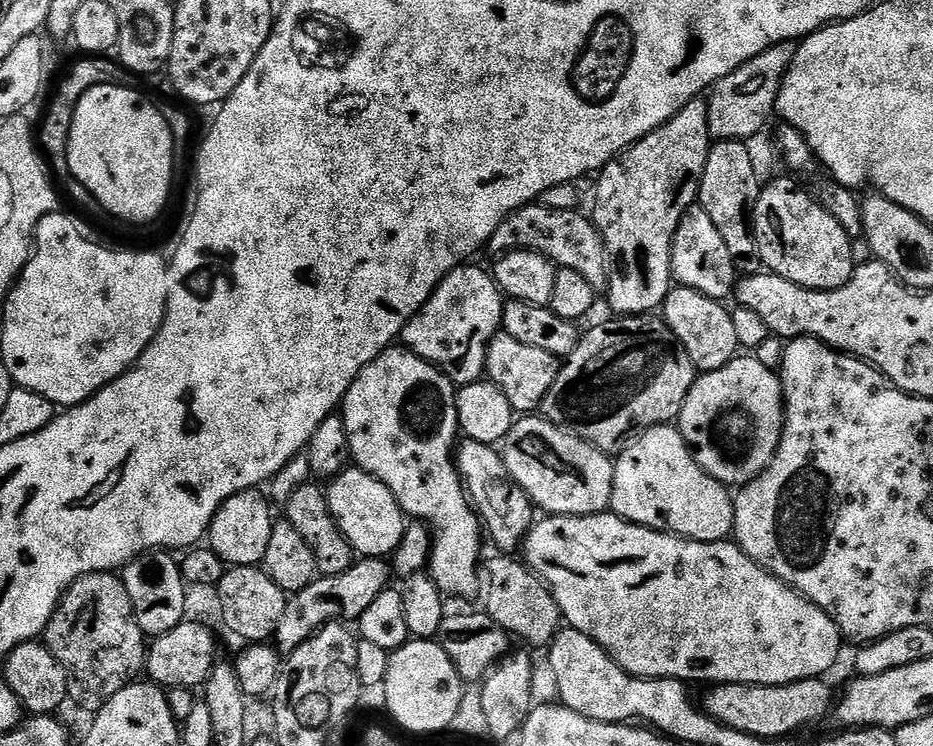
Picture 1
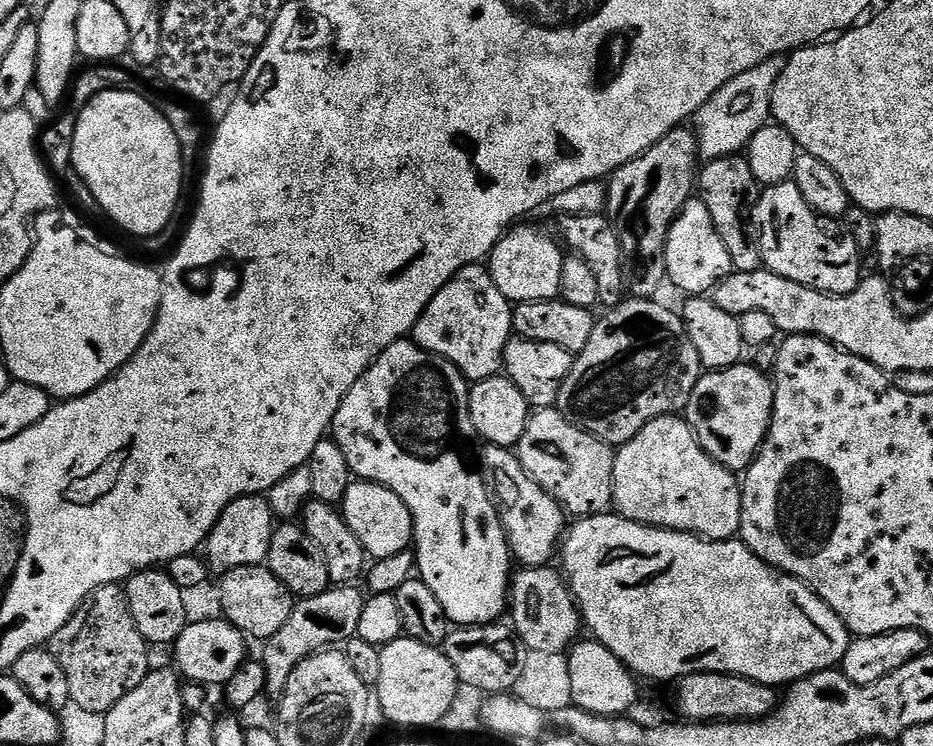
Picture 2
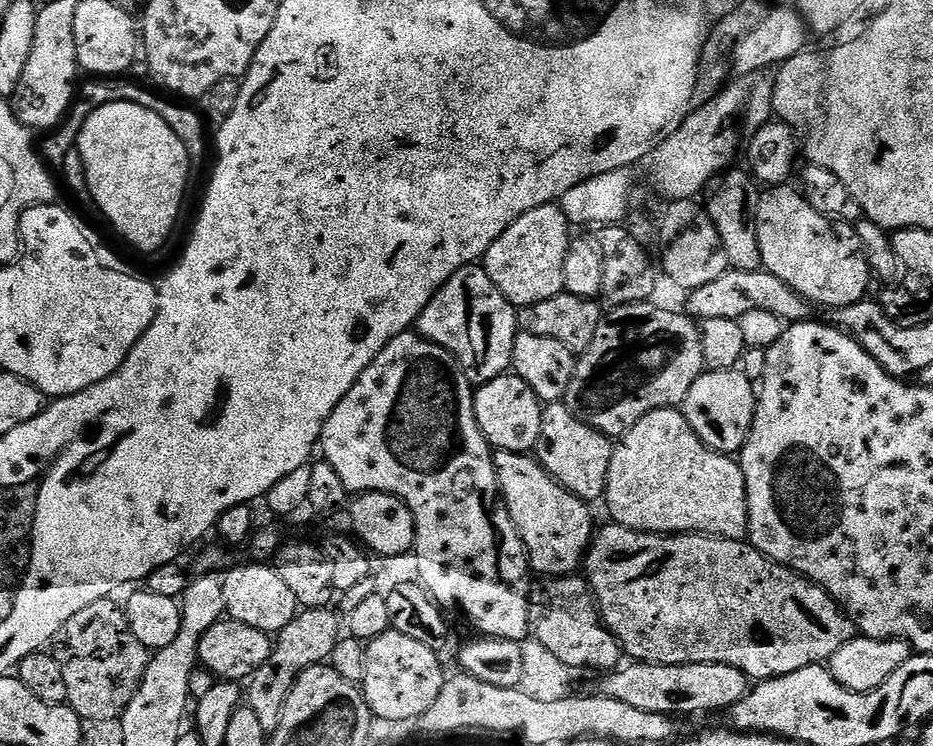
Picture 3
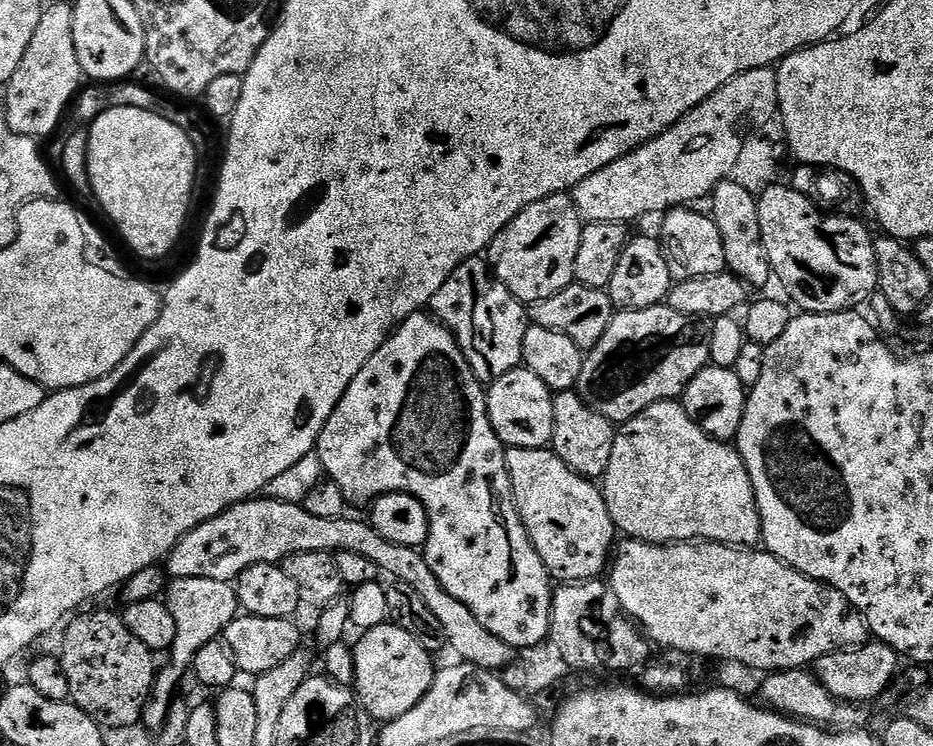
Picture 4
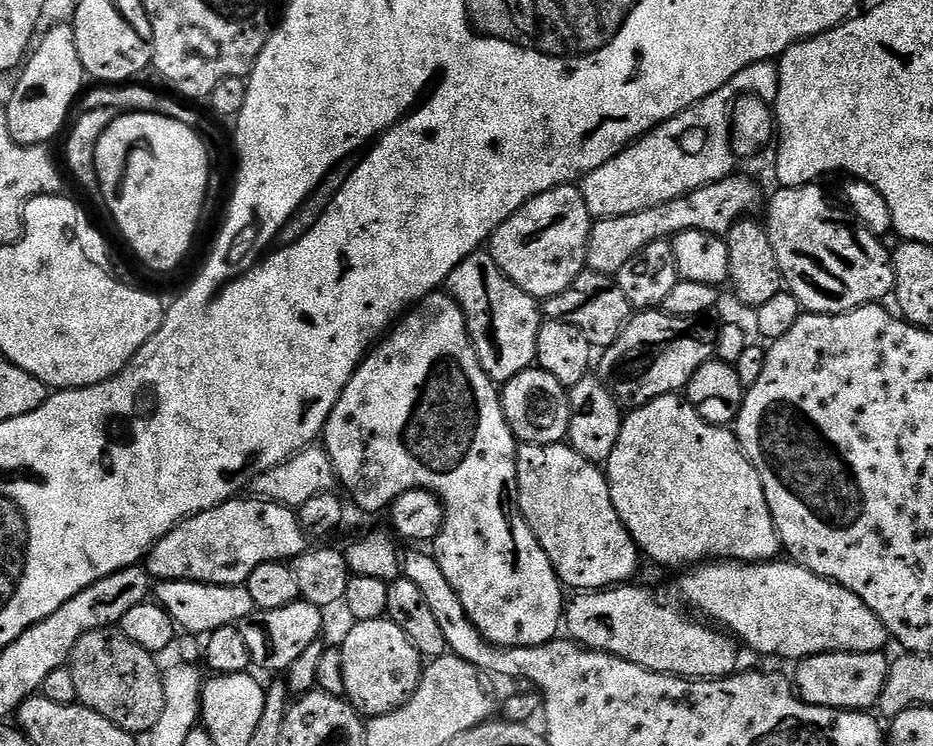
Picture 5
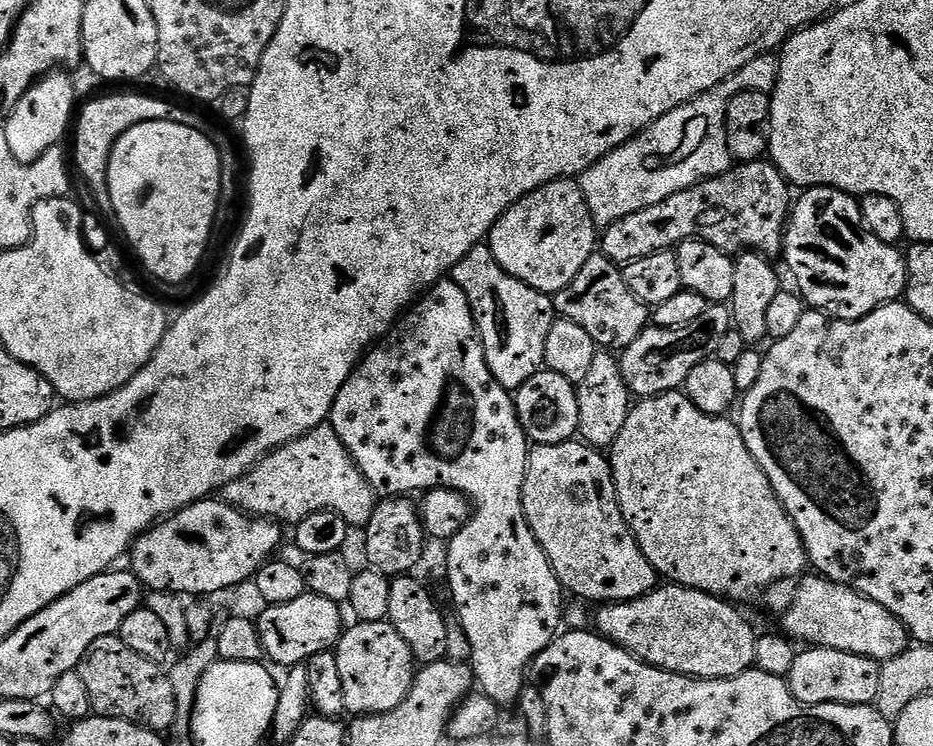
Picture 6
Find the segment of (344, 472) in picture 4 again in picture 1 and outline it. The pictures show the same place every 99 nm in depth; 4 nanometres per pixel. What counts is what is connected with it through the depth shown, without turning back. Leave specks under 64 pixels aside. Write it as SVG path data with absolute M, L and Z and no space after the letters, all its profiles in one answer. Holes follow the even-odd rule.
M393 346L385 350L378 358L374 358L374 362L367 364L362 370L362 374L358 374L358 378L350 386L350 390L344 396L342 415L344 417L344 425L346 426L346 438L350 438L352 464L366 474L378 478L378 482L382 482L386 485L400 504L400 508L403 510L405 517L411 518L416 522L427 522L430 525L432 530L432 550L428 574L438 586L440 592L443 592L444 595L450 598L452 598L452 596L468 598L475 593L477 595L482 586L482 580L479 574L482 525L480 517L476 514L476 509L473 508L471 500L468 499L468 493L464 490L460 472L456 468L454 459L454 449L457 447L458 437L461 435L460 423L458 422L458 406L456 405L457 391L457 385L453 384L452 379L447 376L446 373L441 372L437 365L418 358L413 352L408 351L408 349L403 346Z

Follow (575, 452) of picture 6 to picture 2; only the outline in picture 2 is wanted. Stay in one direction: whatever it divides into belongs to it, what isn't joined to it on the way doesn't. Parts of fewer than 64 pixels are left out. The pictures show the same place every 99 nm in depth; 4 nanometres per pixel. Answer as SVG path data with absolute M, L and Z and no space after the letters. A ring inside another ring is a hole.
M493 444L483 449L479 467L482 469L485 484L494 494L494 503L498 509L500 521L508 534L511 559L525 568L543 568L551 565L552 555L557 555L558 545L566 532L566 513L558 501L521 466L515 451L511 448L499 448Z

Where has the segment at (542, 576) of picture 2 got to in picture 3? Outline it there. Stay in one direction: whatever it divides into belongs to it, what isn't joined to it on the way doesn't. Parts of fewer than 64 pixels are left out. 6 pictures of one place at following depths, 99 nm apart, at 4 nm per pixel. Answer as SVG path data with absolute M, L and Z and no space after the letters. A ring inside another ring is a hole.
M583 575L558 576L549 579L547 583L540 582L538 586L536 584L531 589L531 604L528 614L531 620L530 632L534 637L535 643L541 644L542 647L569 669L572 667L612 670L621 663L619 662L620 656L622 657L620 639L604 625L604 617L601 616L596 598L592 595L592 585L588 583Z

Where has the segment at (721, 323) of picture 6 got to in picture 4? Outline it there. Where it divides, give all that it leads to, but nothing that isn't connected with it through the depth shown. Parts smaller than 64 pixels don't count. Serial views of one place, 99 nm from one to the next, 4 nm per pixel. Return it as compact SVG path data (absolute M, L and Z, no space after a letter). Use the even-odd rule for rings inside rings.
M667 303L655 304L646 310L620 310L613 315L602 342L594 346L584 358L582 374L578 378L575 391L598 414L617 426L630 422L642 410L654 406L663 400L679 401L686 386L710 364L711 327L703 319L687 316L678 310L669 308Z

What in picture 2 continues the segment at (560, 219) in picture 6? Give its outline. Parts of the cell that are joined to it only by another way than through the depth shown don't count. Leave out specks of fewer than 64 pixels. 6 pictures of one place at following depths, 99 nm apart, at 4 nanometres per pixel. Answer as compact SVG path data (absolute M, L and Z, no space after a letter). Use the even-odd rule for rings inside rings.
M524 226L505 232L486 261L488 272L494 278L494 286L498 286L498 290L502 290L504 297L513 305L555 300L560 294L565 253L555 235L547 236L540 228L520 227Z

